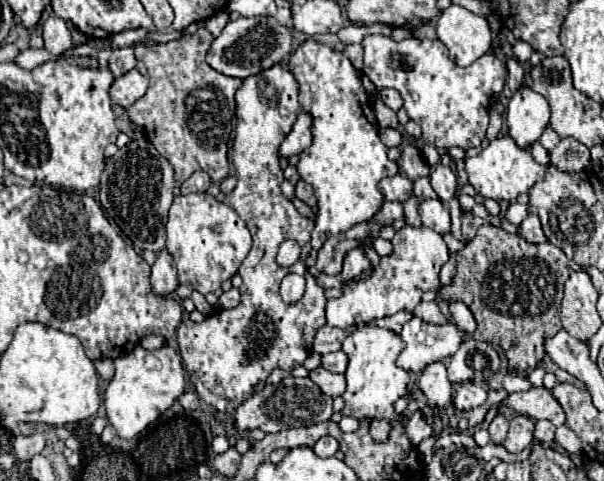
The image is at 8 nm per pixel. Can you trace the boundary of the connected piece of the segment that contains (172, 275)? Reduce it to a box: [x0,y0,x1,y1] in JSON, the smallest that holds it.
[150,250,178,296]

